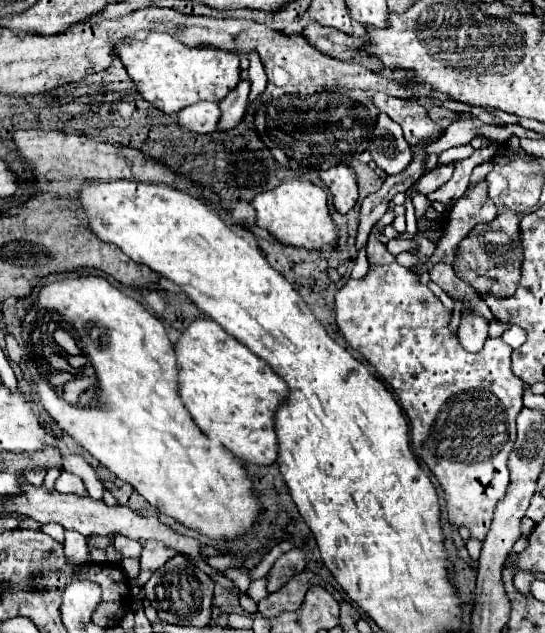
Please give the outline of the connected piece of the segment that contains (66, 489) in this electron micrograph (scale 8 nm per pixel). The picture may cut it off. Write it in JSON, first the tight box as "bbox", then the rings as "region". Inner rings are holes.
{"bbox":[55,471,88,496],"region":[[[64,471],[55,481],[55,490],[60,494],[76,494],[76,496],[88,496],[86,486],[82,479],[74,474]]]}

